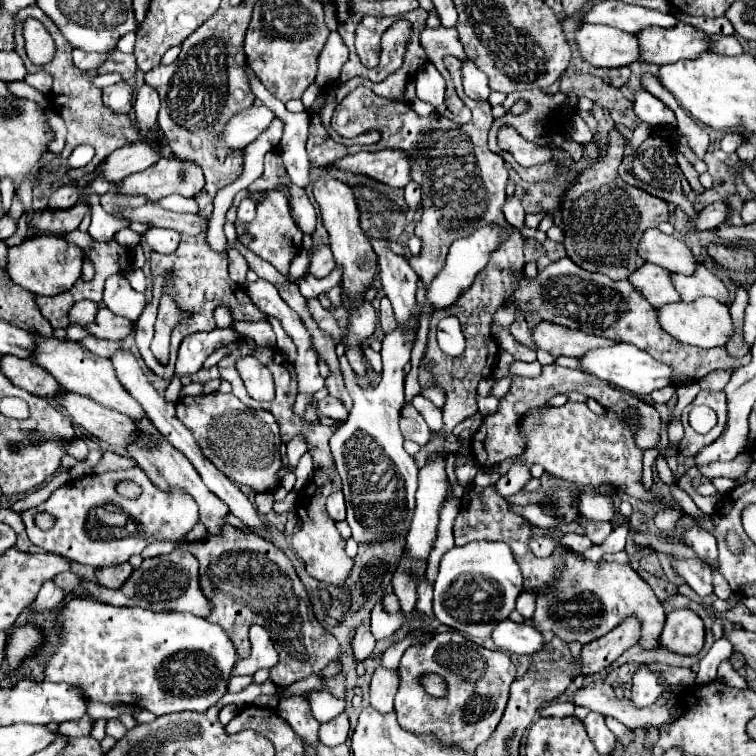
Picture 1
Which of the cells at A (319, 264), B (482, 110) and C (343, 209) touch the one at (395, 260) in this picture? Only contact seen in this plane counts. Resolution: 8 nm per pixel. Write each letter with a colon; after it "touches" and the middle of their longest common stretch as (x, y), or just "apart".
A: apart
B: touches (413, 269)
C: touches (376, 257)

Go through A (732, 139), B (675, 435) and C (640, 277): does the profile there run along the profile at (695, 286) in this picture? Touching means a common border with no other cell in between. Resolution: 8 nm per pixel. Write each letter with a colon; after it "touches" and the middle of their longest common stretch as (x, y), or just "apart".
A: apart
B: apart
C: touches (674, 286)

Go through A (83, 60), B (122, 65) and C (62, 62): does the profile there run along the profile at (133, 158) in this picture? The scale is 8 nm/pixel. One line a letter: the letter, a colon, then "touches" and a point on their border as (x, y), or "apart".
A: apart
B: apart
C: touches (126, 146)

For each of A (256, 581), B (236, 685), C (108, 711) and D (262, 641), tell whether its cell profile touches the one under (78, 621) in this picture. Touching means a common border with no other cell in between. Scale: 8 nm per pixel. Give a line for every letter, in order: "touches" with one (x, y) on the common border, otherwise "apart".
A: touches (227, 635)
B: touches (227, 684)
C: touches (105, 703)
D: touches (231, 667)

